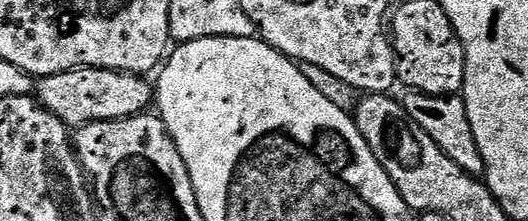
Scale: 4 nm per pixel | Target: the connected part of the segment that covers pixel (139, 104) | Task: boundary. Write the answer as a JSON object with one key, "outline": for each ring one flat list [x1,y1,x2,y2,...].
{"outline":[[73,68,64,70,60,74,43,76,36,84,36,99,44,105,56,118,60,118,71,129,77,130,83,124,91,124,93,120,123,120,128,116,140,116,147,111,146,108,155,103,156,88,150,84,145,75,137,72,117,72,107,68]]}

